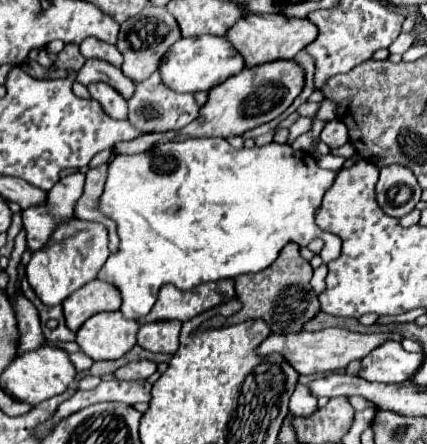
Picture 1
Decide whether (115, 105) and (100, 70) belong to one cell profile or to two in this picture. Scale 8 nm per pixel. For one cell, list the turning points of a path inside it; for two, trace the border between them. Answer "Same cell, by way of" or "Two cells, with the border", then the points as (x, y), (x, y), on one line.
Two cells, with the border (88, 86), (89, 84), (95, 82), (104, 82), (110, 84), (115, 90), (119, 91), (119, 94), (123, 95), (123, 98), (126, 98), (127, 100)

